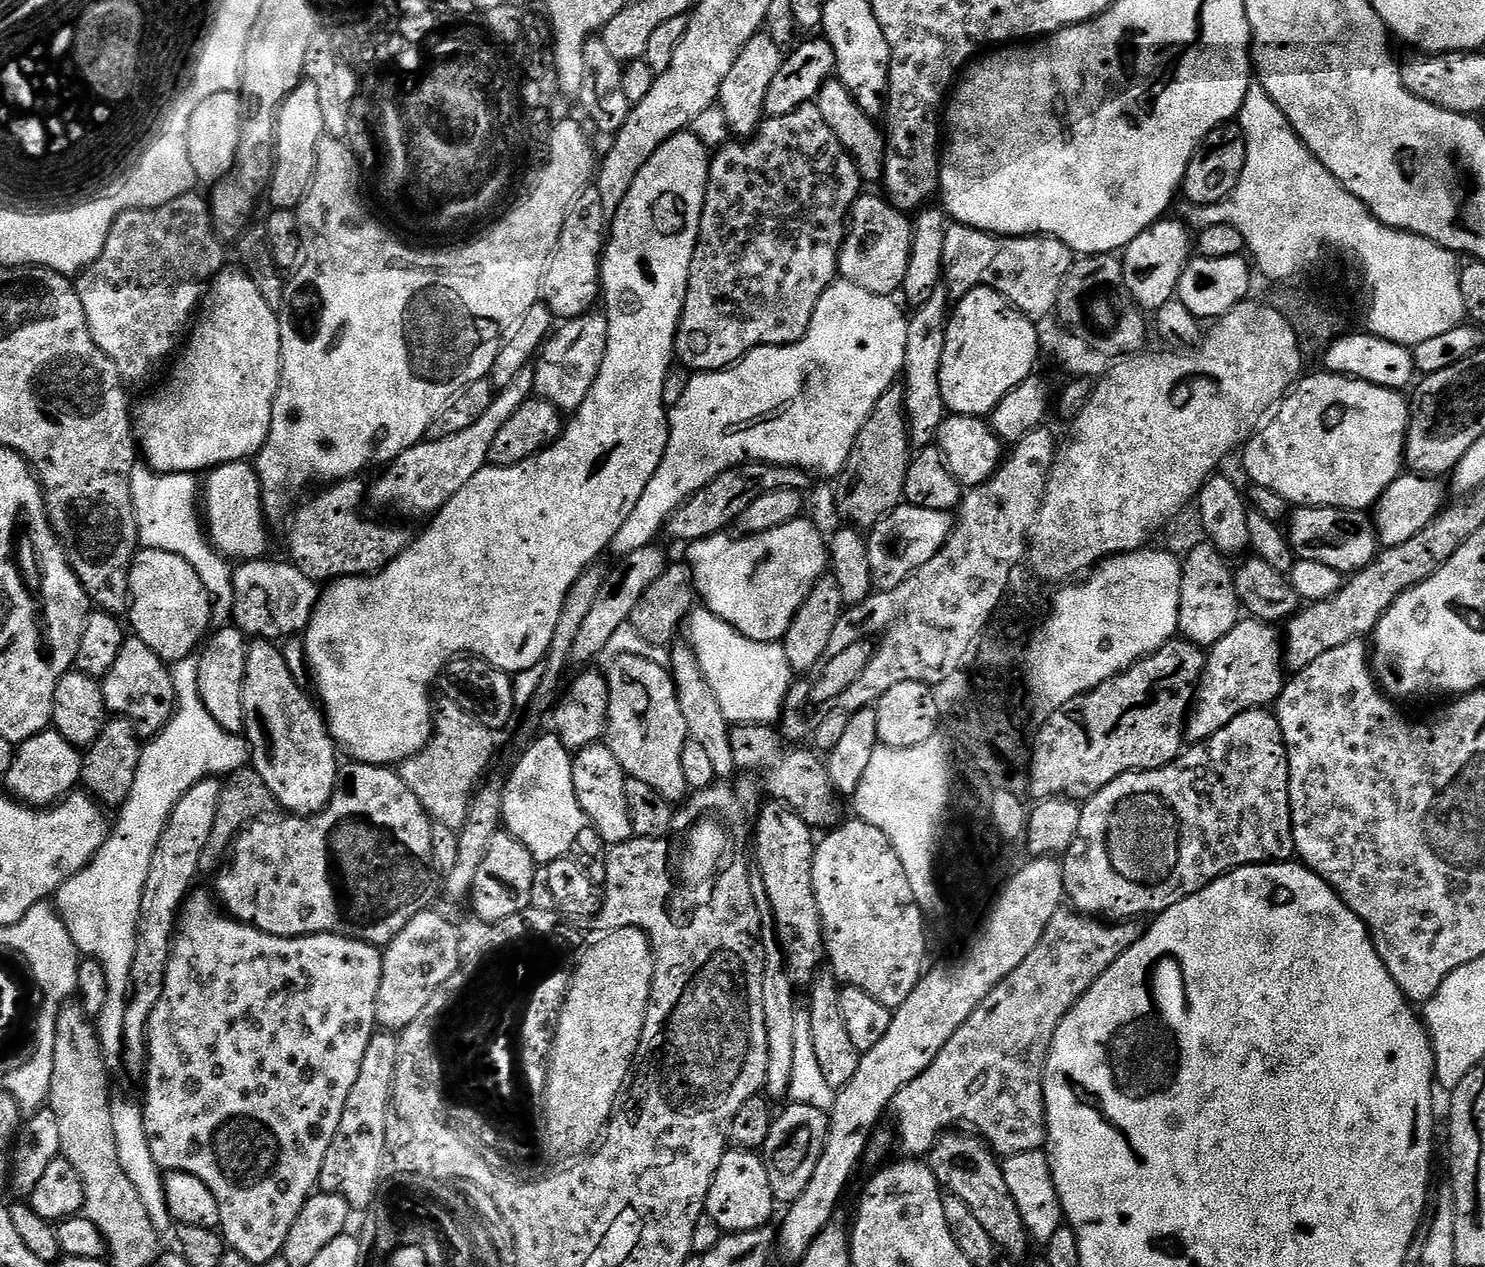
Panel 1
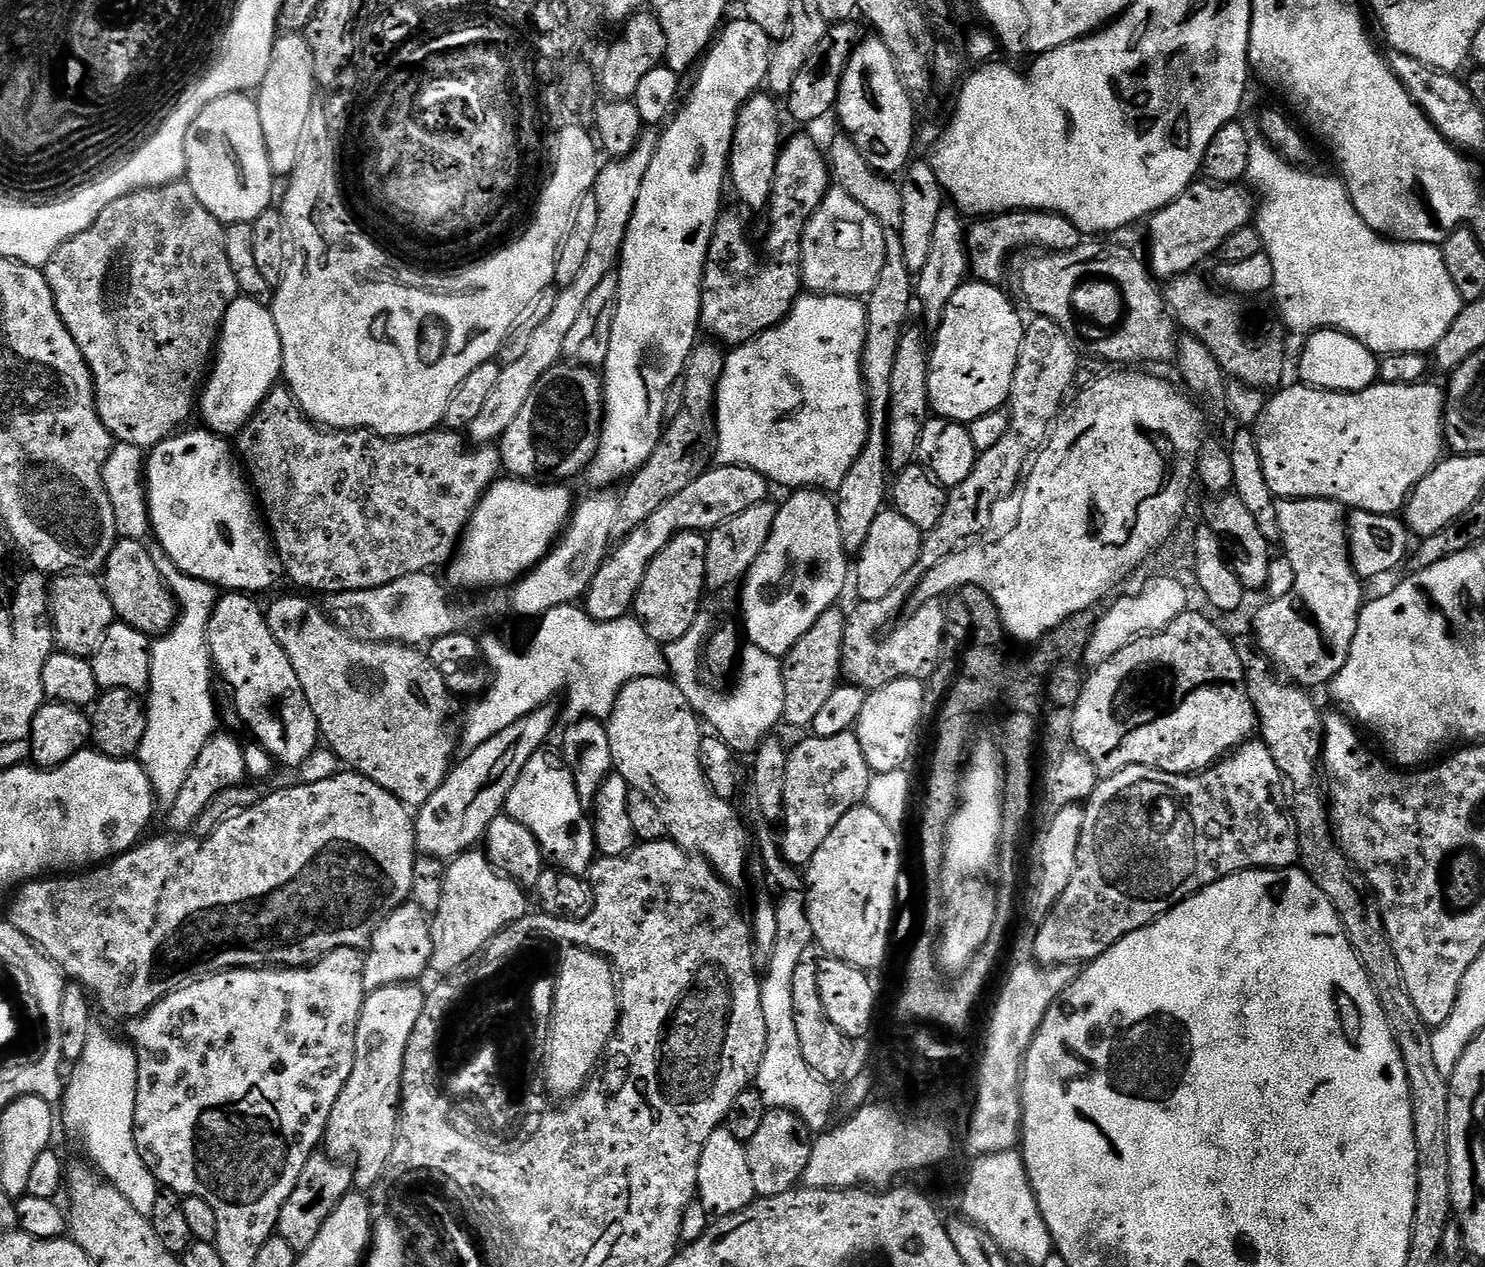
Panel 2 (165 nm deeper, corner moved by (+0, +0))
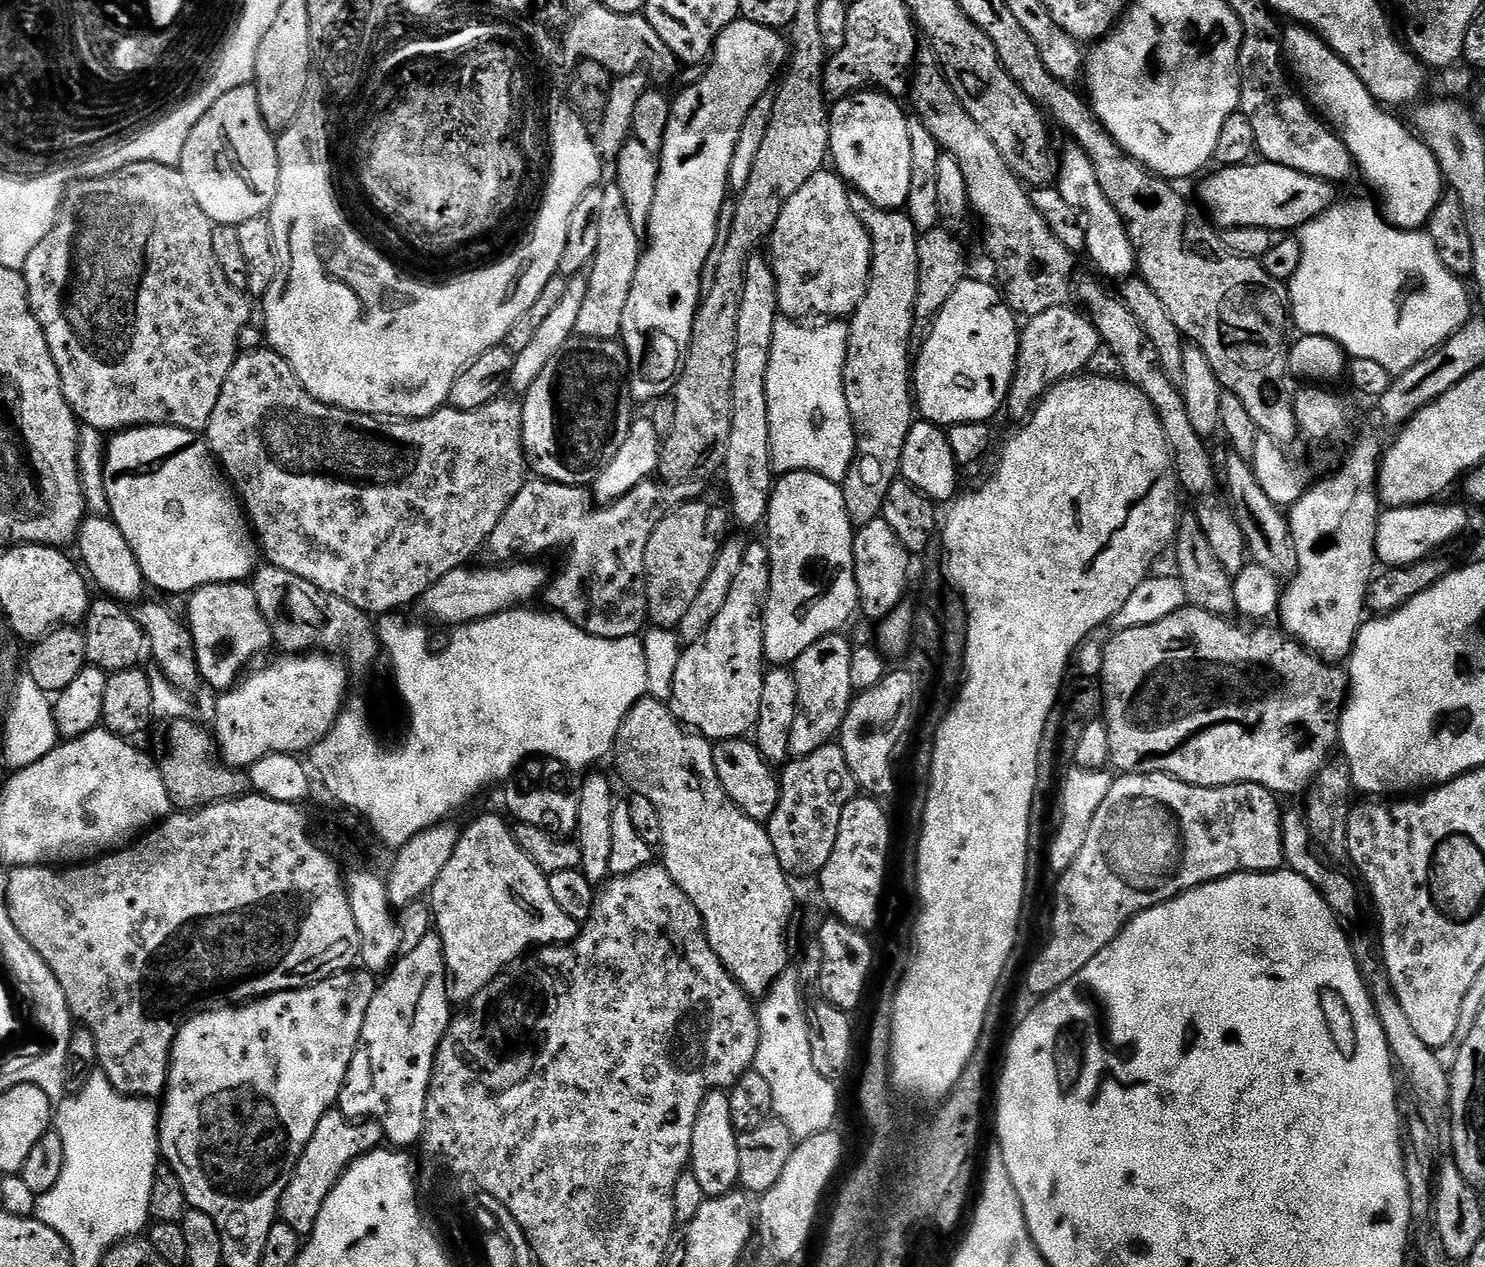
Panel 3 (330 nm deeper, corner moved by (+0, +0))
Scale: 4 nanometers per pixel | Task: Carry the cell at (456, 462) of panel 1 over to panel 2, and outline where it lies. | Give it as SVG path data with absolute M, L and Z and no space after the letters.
M641 131L640 141L636 143L636 149L633 152L619 158L609 159L596 175L594 195L598 202L598 223L596 223L594 235L590 237L590 250L586 253L582 271L578 273L578 278L574 278L574 282L563 285L557 291L554 310L550 310L550 315L542 321L542 326L534 330L526 354L522 354L518 362L510 362L501 367L494 391L488 395L486 403L478 413L478 418L474 418L472 425L466 429L467 439L473 445L491 445L499 441L506 430L510 430L522 406L526 406L526 398L530 398L530 390L538 386L538 378L542 378L546 370L561 363L566 346L566 334L570 334L574 321L578 319L581 310L586 306L586 298L590 298L591 292L598 287L598 282L602 282L602 278L617 271L626 230L630 226L630 218L634 214L634 206L642 190L642 178L646 178L646 170L650 170L650 162L654 162L656 148L660 145L660 136L652 132L655 131Z

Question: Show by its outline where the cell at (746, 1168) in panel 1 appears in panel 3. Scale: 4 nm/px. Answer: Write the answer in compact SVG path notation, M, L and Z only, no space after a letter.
M713 1090L702 1102L700 1113L692 1127L692 1154L690 1170L694 1178L698 1178L698 1186L702 1186L705 1197L724 1196L737 1187L738 1174L738 1133L730 1118L730 1102L728 1092Z

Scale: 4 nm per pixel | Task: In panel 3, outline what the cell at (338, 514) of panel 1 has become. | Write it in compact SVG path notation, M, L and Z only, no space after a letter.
M261 346L251 350L244 350L237 355L234 366L230 366L230 374L226 374L226 382L222 386L222 394L218 394L218 403L214 405L214 414L210 414L208 419L208 427L206 429L206 439L208 449L212 451L213 457L222 469L225 477L230 481L249 521L250 527L258 541L259 551L262 553L263 559L269 564L281 567L282 570L290 570L290 574L298 574L298 578L306 578L306 582L314 582L314 586L318 586L323 592L334 594L338 598L342 598L346 602L350 602L354 606L358 606L358 610L369 614L392 614L397 610L404 610L411 600L419 601L424 595L424 591L436 584L446 574L450 574L450 570L455 568L463 568L469 563L468 560L476 551L483 549L488 543L488 536L494 530L494 526L498 526L498 518L502 518L502 514L506 514L506 506L510 506L510 502L514 502L514 498L518 494L518 490L522 490L522 486L526 482L526 461L524 458L524 443L522 442L522 404L519 399L504 400L505 398L497 398L486 402L486 406L482 406L478 410L458 410L451 406L445 406L438 409L437 412L431 412L428 416L419 416L416 420L406 420L403 418L381 418L379 416L367 416L361 412L351 412L345 408L335 408L329 404L323 404L321 400L316 400L309 394L303 386L298 382L298 378L292 373L290 362L286 362L286 358L282 358L282 354L278 354L273 348Z

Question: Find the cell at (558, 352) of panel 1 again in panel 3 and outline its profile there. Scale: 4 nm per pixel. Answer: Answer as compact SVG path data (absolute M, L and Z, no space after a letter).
M619 194L611 195L604 196L600 213L594 221L598 226L598 246L586 272L582 308L578 310L575 335L586 340L616 340L619 337L626 298L630 298L642 251L641 237L630 226L630 214L626 214L622 198Z

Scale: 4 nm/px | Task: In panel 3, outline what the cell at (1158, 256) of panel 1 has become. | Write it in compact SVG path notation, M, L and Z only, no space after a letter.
M1249 162L1220 166L1215 170L1217 172L1213 176L1203 177L1205 180L1200 184L1200 200L1204 203L1203 211L1207 219L1220 230L1225 228L1299 230L1314 218L1321 216L1338 200L1336 196L1338 188L1335 183L1307 176L1282 165Z

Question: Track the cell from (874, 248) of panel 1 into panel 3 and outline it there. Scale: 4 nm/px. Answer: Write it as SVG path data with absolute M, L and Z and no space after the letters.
M822 170L818 174L814 174L814 178L810 178L810 182L806 182L806 186L802 186L802 190L798 190L798 194L794 194L789 200L784 201L782 214L774 226L770 239L767 241L767 248L766 256L770 261L772 274L776 279L776 303L779 311L785 317L791 318L796 322L807 321L807 316L820 316L816 318L848 318L851 317L856 307L862 302L862 298L868 289L868 275L872 269L872 244L869 241L867 230L862 226L862 222L854 214L854 210L850 206L849 185L845 184L836 175L835 171Z

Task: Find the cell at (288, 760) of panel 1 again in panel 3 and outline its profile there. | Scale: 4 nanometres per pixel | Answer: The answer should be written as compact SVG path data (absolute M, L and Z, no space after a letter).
M237 582L207 584L197 588L187 600L186 623L192 632L200 679L215 690L227 690L249 667L248 660L273 643L272 631L258 606L258 598L254 598L254 590L247 583Z

